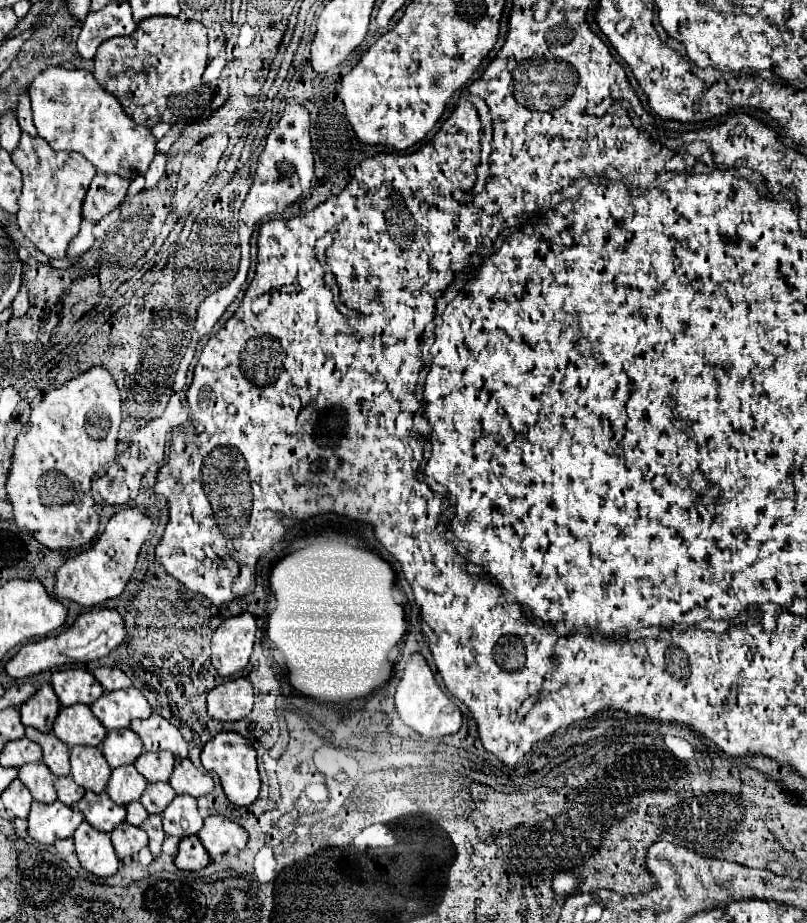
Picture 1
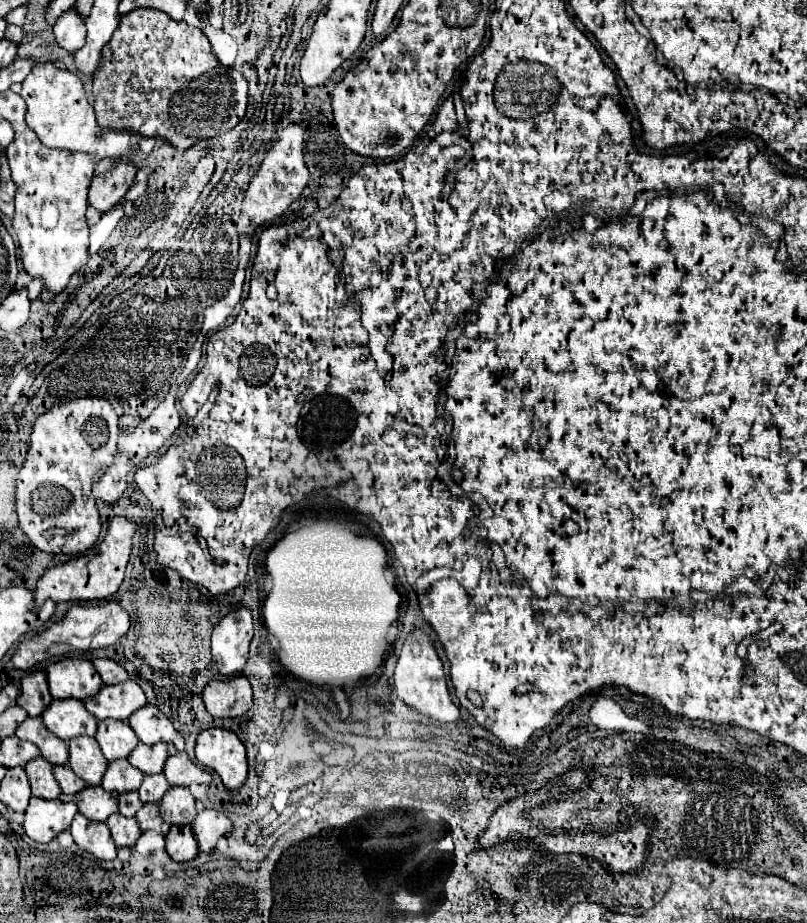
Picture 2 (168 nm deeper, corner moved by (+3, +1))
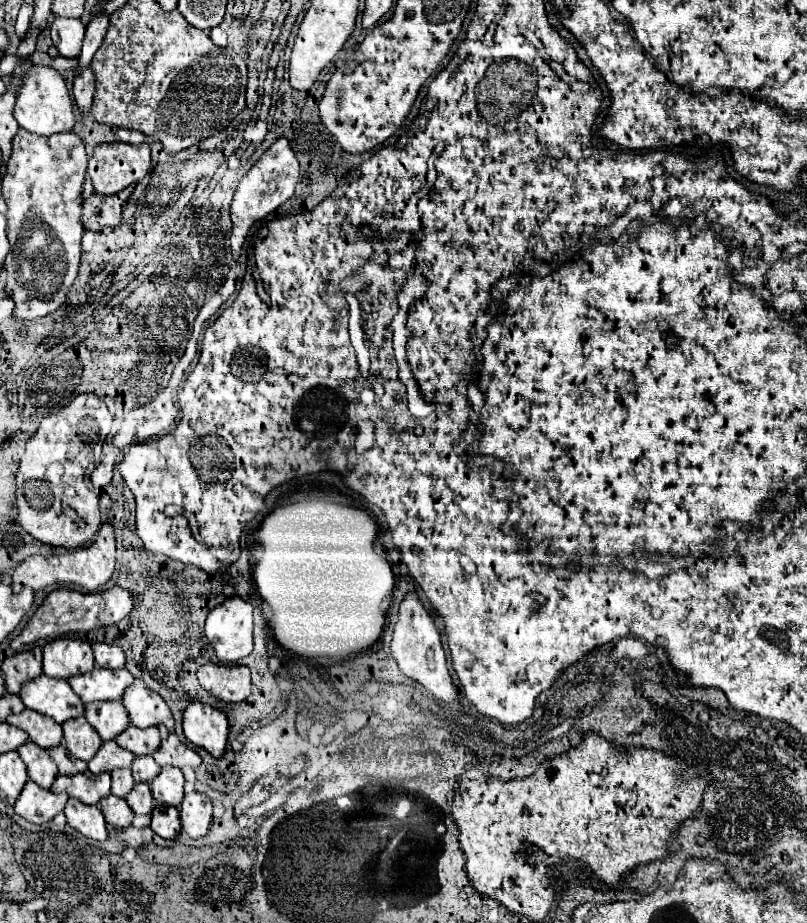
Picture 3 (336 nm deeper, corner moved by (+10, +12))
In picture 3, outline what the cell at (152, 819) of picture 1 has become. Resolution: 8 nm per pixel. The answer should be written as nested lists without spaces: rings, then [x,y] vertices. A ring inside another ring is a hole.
[[[144,782],[134,784],[134,788],[132,788],[132,790],[128,792],[128,796],[126,796],[126,802],[128,802],[128,806],[134,810],[134,814],[150,816],[152,808],[154,808],[150,784],[144,784]]]

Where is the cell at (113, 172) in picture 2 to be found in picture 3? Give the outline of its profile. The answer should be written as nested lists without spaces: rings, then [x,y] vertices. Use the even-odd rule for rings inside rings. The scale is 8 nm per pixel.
[[[110,142],[94,148],[88,162],[88,174],[94,192],[116,194],[130,184],[138,184],[150,170],[150,146]]]

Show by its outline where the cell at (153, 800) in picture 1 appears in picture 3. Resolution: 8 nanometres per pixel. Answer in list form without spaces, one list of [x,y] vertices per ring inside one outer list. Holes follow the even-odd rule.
[[[136,756],[132,762],[132,776],[136,782],[150,784],[158,772],[160,772],[160,766],[152,760],[152,756]]]

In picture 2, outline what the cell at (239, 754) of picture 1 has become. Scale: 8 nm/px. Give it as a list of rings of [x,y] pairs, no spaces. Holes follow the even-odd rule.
[[[205,729],[195,745],[197,761],[213,769],[229,791],[237,791],[247,781],[247,751],[241,739],[229,729]]]

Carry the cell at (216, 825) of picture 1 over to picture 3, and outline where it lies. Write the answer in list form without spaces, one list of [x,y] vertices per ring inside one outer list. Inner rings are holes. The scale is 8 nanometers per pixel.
[[[200,792],[186,794],[180,804],[180,822],[182,832],[186,832],[190,838],[202,838],[212,822],[210,798]]]

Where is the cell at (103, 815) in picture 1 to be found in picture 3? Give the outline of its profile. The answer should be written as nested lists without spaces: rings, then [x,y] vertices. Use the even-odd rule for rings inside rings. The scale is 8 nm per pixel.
[[[80,772],[74,776],[58,774],[52,788],[52,792],[66,792],[72,798],[82,800],[84,804],[98,804],[100,798],[110,794],[110,774],[92,774],[92,772]]]

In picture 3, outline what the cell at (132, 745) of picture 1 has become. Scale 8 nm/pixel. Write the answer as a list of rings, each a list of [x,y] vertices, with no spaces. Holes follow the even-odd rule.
[[[120,700],[86,704],[86,720],[96,728],[102,740],[114,740],[130,724],[126,708]]]

